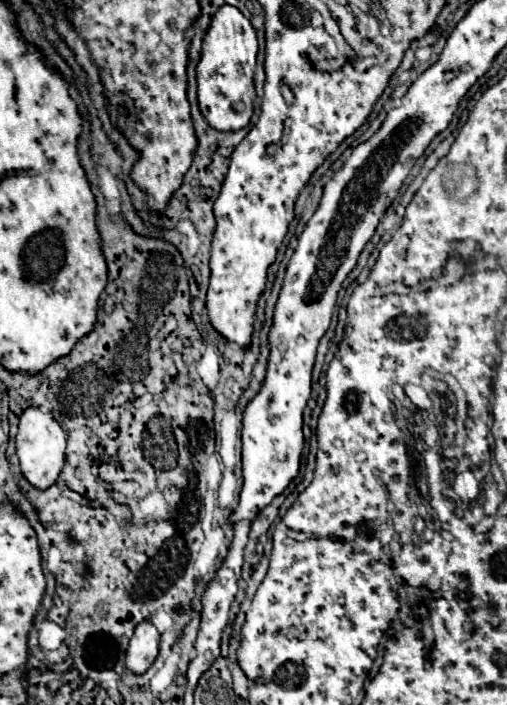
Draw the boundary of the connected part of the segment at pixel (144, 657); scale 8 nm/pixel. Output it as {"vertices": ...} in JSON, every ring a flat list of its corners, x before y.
{"vertices":[[152,622,138,624,126,652,126,668,132,674,144,674,158,656,158,642,160,632,154,628]]}

